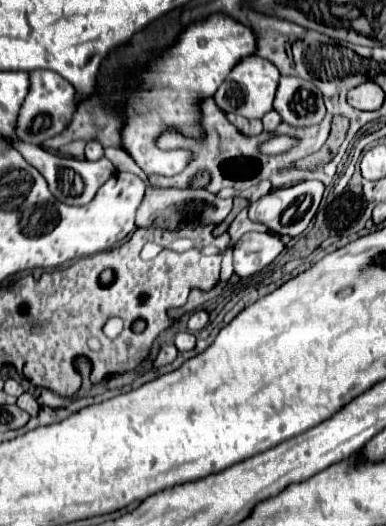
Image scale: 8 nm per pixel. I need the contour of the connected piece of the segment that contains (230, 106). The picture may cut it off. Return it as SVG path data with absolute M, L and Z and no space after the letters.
M258 54L244 58L240 62L240 66L236 66L228 74L224 84L218 88L218 92L214 94L214 102L224 112L234 112L234 114L244 116L248 120L260 120L268 110L272 110L272 100L274 100L276 86L278 86L278 76L280 76L278 68L272 62L262 60Z

